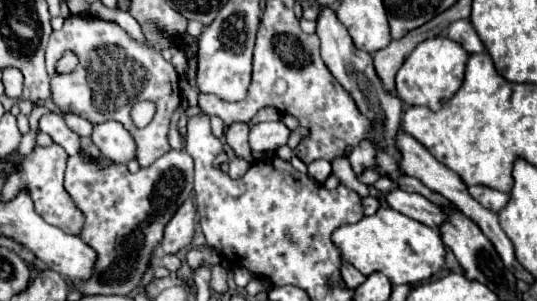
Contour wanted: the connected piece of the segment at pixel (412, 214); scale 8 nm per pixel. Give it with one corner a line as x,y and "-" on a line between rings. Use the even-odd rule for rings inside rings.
391,190
385,196
385,202
401,212
401,214
407,214
409,218
417,220
417,222
423,222
431,228
439,228
441,222
447,220
447,216
443,214
441,208
437,208
433,202
429,202
427,198
423,198
421,194
411,194
411,192
403,192
403,190

